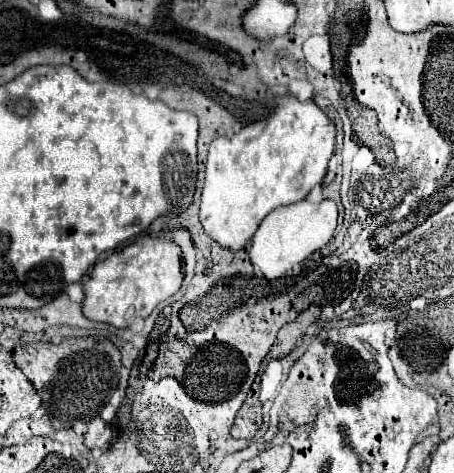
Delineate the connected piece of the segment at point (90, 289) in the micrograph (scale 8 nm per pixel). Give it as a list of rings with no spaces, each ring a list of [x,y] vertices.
[[[141,235],[121,253],[111,253],[106,259],[95,263],[89,279],[83,283],[83,315],[91,321],[125,329],[135,317],[149,317],[161,301],[175,295],[181,287],[181,281],[183,263],[179,245]]]

